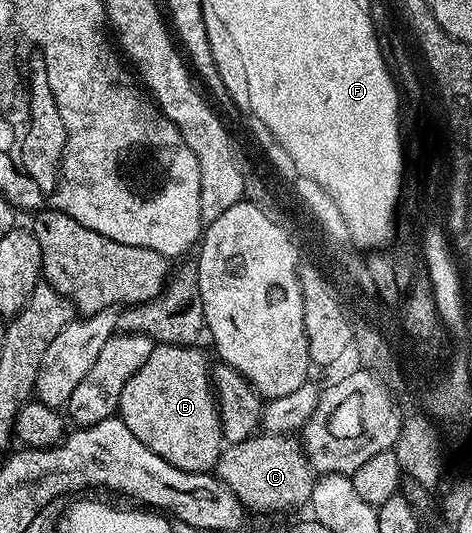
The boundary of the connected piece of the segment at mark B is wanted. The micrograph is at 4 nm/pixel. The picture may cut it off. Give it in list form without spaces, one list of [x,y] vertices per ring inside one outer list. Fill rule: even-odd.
[[[156,344],[153,352],[149,352],[149,360],[125,380],[125,388],[121,388],[121,400],[117,416],[145,444],[145,448],[157,452],[161,460],[169,460],[173,468],[181,468],[185,472],[214,471],[218,464],[219,454],[225,447],[223,425],[219,419],[219,404],[216,391],[213,389],[209,373],[209,361],[195,344],[178,346],[177,344]]]

